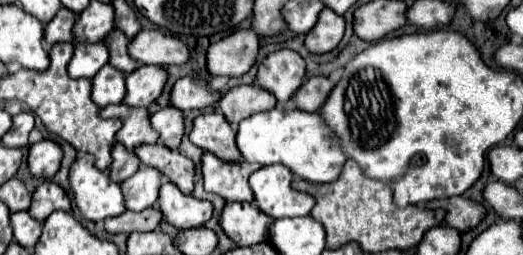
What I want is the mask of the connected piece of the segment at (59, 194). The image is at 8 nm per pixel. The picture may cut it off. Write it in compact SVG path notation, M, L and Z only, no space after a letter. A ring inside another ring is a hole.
M45 181L43 185L37 187L37 191L33 193L33 203L29 207L29 213L39 219L45 221L53 211L57 209L65 209L71 211L71 201L69 195L65 193L65 189L53 181Z

